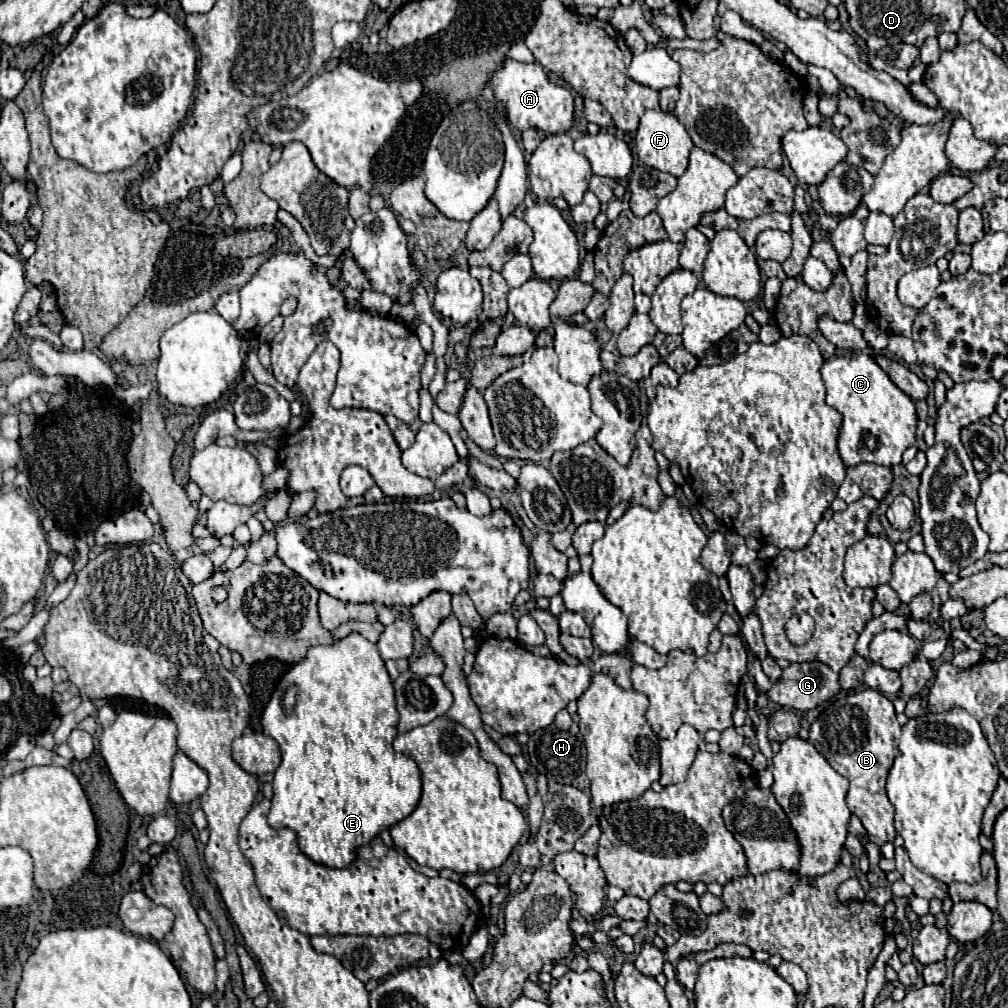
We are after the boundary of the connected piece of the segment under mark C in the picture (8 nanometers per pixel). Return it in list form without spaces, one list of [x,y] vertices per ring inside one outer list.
[[[859,350],[825,360],[821,376],[827,388],[825,402],[843,414],[837,446],[845,466],[855,466],[859,462],[881,466],[901,464],[901,454],[909,446],[915,446],[917,414],[913,400],[889,380],[869,354]]]

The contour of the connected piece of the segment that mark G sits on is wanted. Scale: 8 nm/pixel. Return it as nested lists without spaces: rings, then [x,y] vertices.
[[[803,662],[785,668],[781,680],[769,688],[767,696],[781,706],[805,712],[829,700],[839,690],[839,674],[829,666],[821,662]]]

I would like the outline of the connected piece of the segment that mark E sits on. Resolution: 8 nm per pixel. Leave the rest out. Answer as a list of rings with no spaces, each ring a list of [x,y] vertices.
[[[351,632],[349,636],[337,640],[335,644],[327,644],[327,646],[313,646],[309,648],[309,652],[305,654],[305,660],[293,664],[283,678],[279,680],[277,688],[271,694],[269,704],[263,710],[261,716],[261,726],[263,726],[263,734],[271,736],[281,750],[281,764],[275,770],[275,780],[273,780],[273,798],[271,798],[271,810],[269,810],[269,826],[271,828],[291,828],[297,832],[299,836],[299,844],[301,850],[317,864],[323,866],[331,866],[331,868],[345,868],[353,862],[355,858],[355,848],[367,844],[371,838],[375,838],[383,828],[391,828],[391,824],[403,820],[405,816],[409,816],[421,796],[421,774],[417,764],[405,756],[405,754],[393,754],[393,738],[397,736],[397,722],[399,722],[399,712],[395,708],[394,687],[385,662],[379,656],[377,644],[369,642],[367,638],[363,638],[359,632]]]

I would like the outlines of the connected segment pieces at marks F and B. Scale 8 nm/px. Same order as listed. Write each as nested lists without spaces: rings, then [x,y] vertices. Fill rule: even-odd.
[[[647,110],[641,116],[641,124],[635,136],[635,148],[637,148],[637,156],[645,166],[657,168],[661,172],[669,172],[673,176],[681,176],[687,168],[689,162],[689,152],[693,148],[693,140],[689,136],[689,132],[685,130],[685,126],[671,114],[671,112],[663,112],[663,110]]]
[[[865,688],[859,692],[847,692],[831,700],[819,718],[809,728],[809,740],[815,748],[827,758],[827,762],[849,780],[847,806],[863,822],[869,842],[885,844],[893,842],[897,832],[893,826],[895,808],[885,794],[887,772],[899,754],[899,736],[901,726],[895,718],[893,704],[877,690]],[[851,720],[853,720],[853,738],[851,738]],[[869,726],[869,730],[867,730]]]

